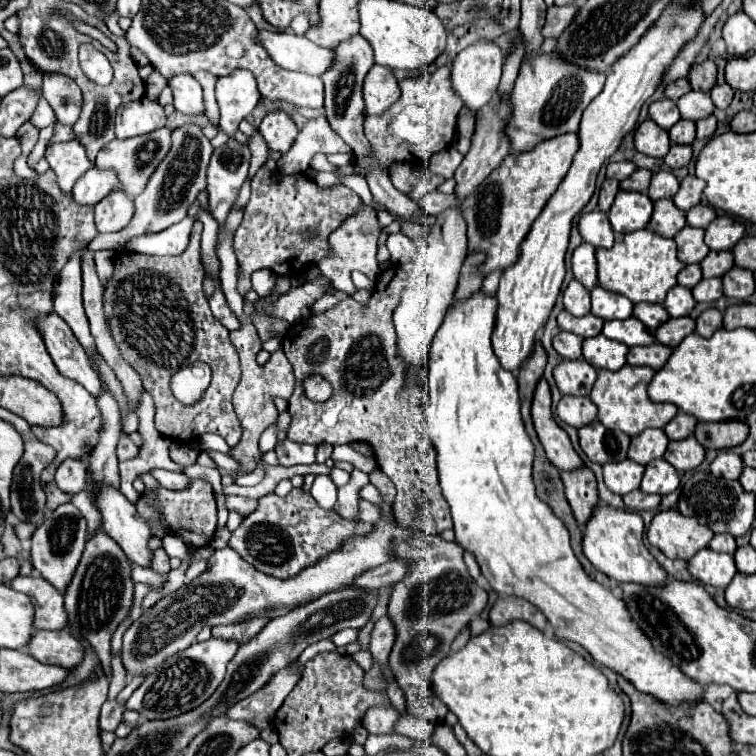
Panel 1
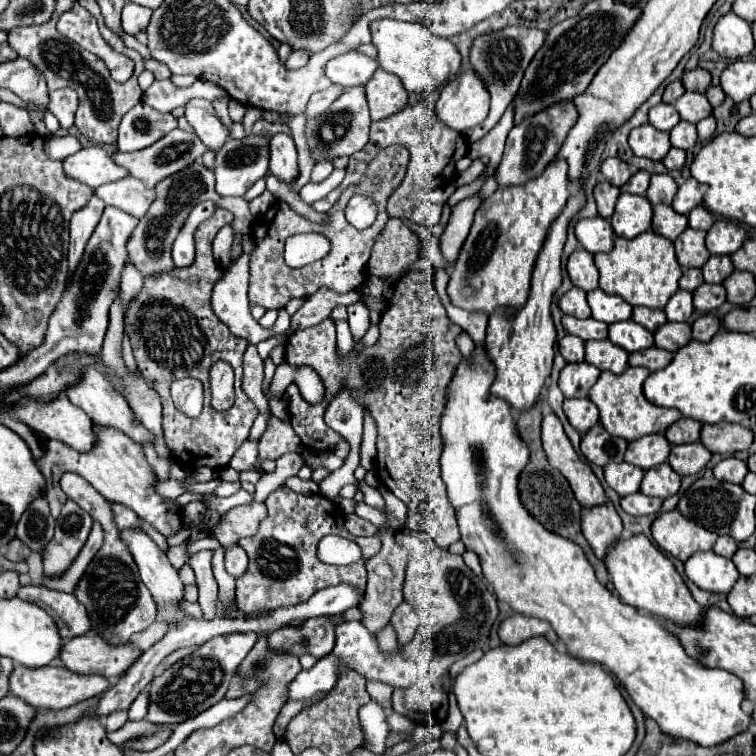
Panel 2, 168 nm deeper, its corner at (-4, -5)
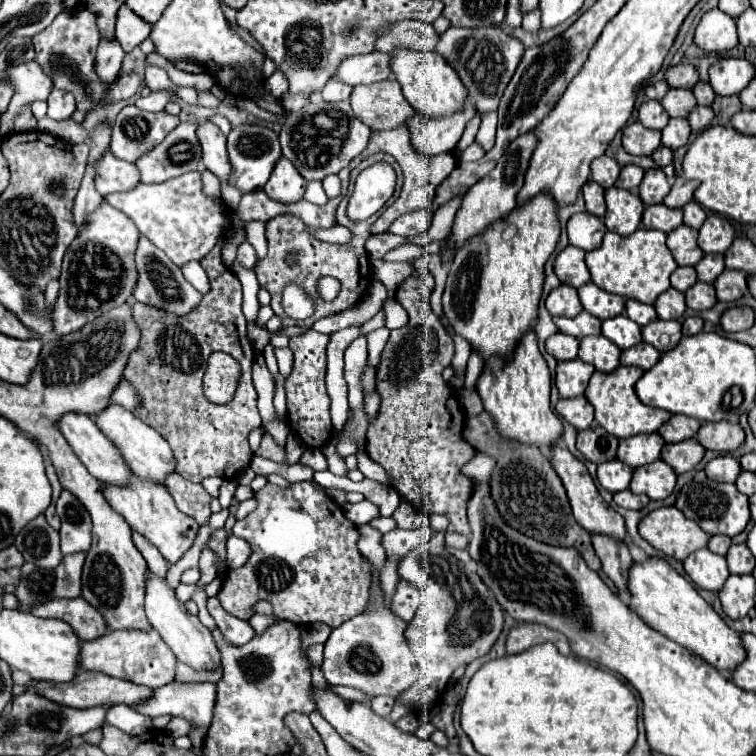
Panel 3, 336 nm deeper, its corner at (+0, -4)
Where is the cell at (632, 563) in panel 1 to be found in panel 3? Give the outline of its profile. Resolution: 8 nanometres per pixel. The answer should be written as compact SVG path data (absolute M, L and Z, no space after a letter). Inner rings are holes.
M648 557L642 563L632 563L628 569L628 607L642 617L654 631L678 641L686 649L700 655L718 671L728 673L744 659L740 635L730 629L722 617L698 595L698 591L662 557Z

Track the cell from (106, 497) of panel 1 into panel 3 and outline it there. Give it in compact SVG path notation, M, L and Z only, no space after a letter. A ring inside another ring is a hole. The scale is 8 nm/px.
M150 571L146 573L146 615L150 625L160 633L180 661L194 669L214 669L220 665L220 651L214 645L212 633L198 621L196 615L186 611L186 607L176 599L176 591L168 585L168 581L164 577L154 577Z

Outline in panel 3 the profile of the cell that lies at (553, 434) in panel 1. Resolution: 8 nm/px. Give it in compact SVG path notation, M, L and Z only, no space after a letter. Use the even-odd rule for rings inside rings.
M560 443L554 445L554 449L550 451L550 463L552 467L556 469L558 477L562 479L564 487L566 487L566 493L568 493L568 499L570 499L570 505L572 505L572 513L576 517L576 521L588 531L588 533L606 533L606 535L612 535L612 537L618 537L618 539L624 539L626 537L626 527L624 527L624 519L620 513L616 513L598 493L586 465L582 461L578 461L566 447L562 447Z

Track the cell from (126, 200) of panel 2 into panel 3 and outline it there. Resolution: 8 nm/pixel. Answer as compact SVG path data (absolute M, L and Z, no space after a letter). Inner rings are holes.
M198 171L158 185L138 183L128 193L110 193L104 199L112 207L126 213L136 223L140 233L158 245L176 265L184 265L192 259L200 261L216 245L218 235L222 233L222 225L228 217L222 199L210 199L202 193Z

